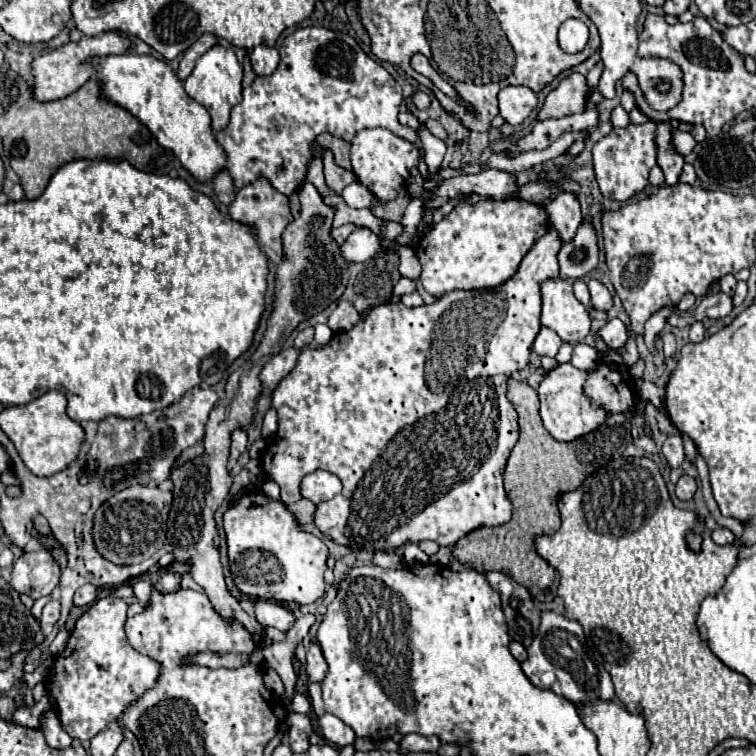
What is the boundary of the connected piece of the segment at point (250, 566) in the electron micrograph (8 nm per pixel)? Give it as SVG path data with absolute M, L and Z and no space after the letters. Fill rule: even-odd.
M261 493L255 495L259 495L261 499L255 499L255 503L251 503L249 507L247 495L241 495L237 499L237 505L233 503L223 513L227 557L229 569L233 569L235 587L251 599L277 603L293 601L301 607L319 601L325 593L323 573L327 569L327 545L319 537L301 531L295 513L291 513L283 501L271 499Z

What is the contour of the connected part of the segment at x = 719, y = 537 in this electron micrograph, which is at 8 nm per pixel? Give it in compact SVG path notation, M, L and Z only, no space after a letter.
M725 527L715 529L715 531L711 533L711 539L713 539L717 545L729 545L729 543L735 543L735 535L733 535L729 529L725 529Z

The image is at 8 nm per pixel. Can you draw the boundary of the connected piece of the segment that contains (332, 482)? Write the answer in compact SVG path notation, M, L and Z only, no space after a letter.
M313 471L301 481L301 495L313 503L323 503L341 491L341 481L337 475L327 471Z

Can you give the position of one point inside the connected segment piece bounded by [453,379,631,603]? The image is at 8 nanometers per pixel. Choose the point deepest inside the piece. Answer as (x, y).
(539, 469)

